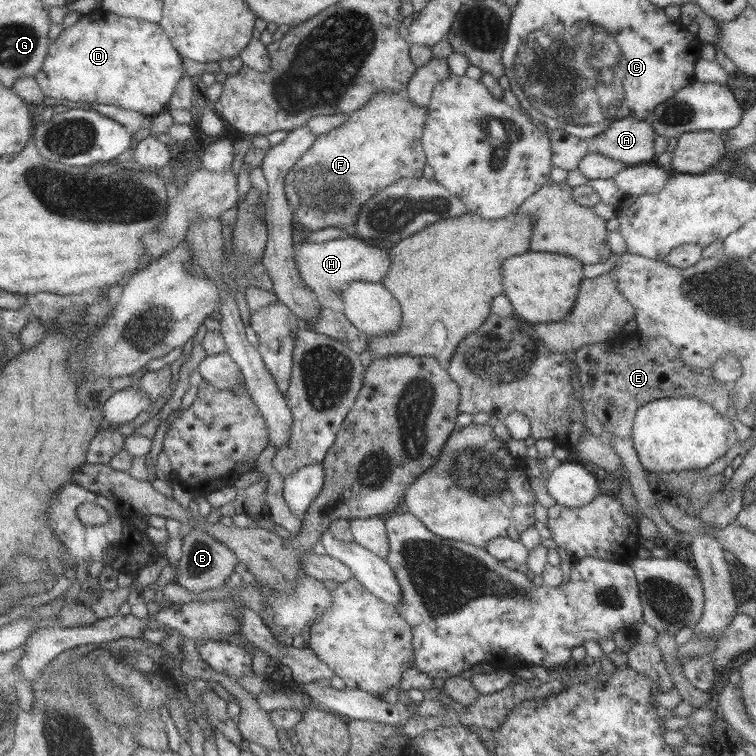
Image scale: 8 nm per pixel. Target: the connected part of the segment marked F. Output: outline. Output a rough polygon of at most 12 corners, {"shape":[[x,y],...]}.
{"shape":[[375,92],[284,177],[306,231],[350,232],[371,196],[422,177],[427,111]]}

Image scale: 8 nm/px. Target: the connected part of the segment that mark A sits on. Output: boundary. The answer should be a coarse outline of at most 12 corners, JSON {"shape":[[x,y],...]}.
{"shape":[[614,120],[593,137],[595,153],[625,166],[652,162],[645,120]]}

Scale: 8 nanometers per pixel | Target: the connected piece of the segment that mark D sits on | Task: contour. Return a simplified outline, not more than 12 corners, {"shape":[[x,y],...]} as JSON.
{"shape":[[95,6],[49,43],[44,96],[155,115],[186,75],[158,23]]}

